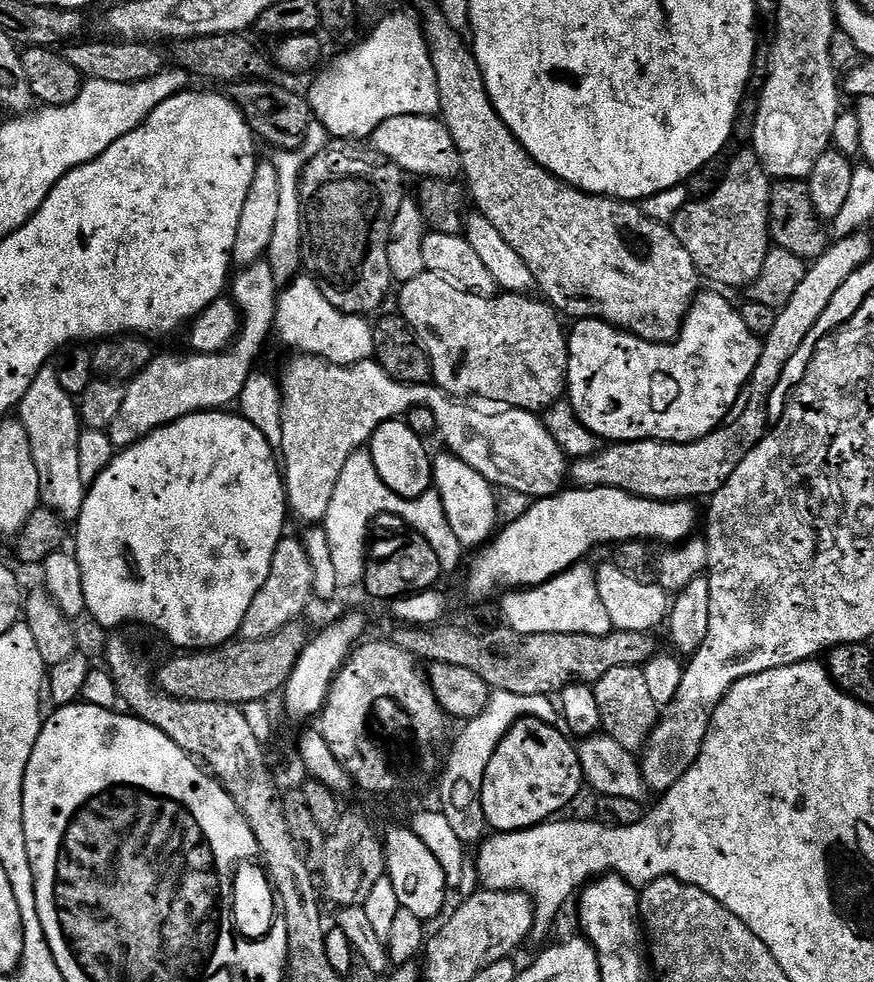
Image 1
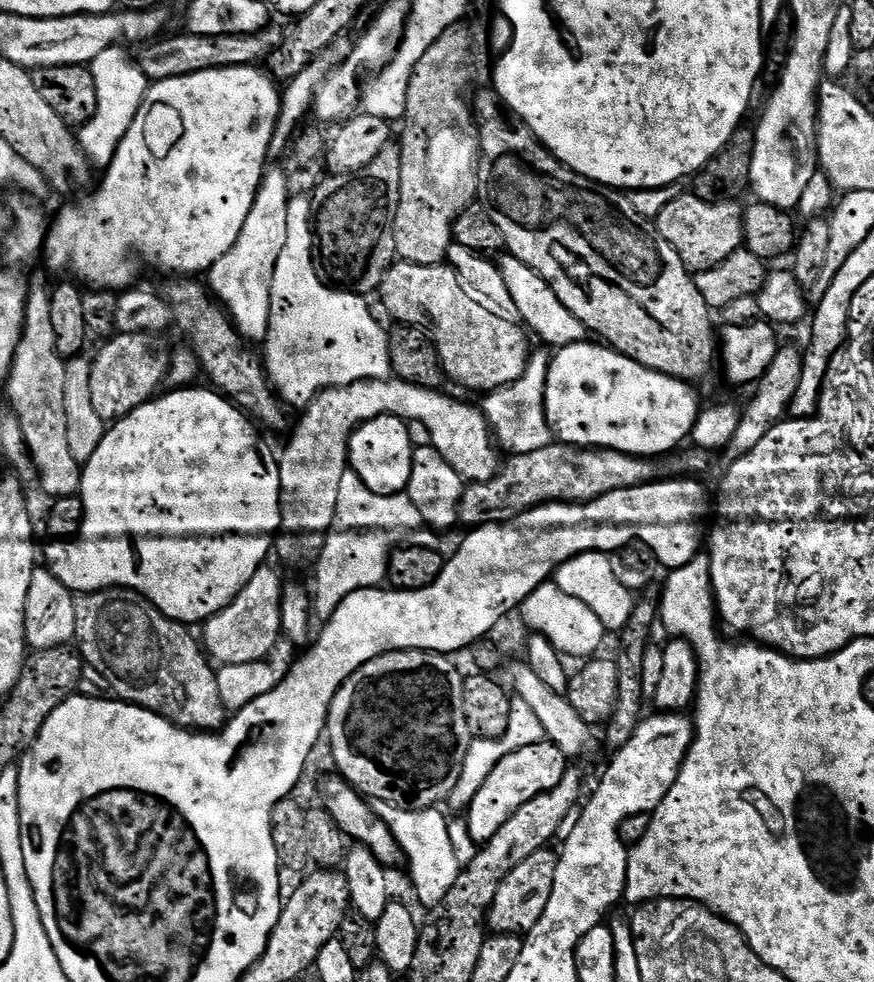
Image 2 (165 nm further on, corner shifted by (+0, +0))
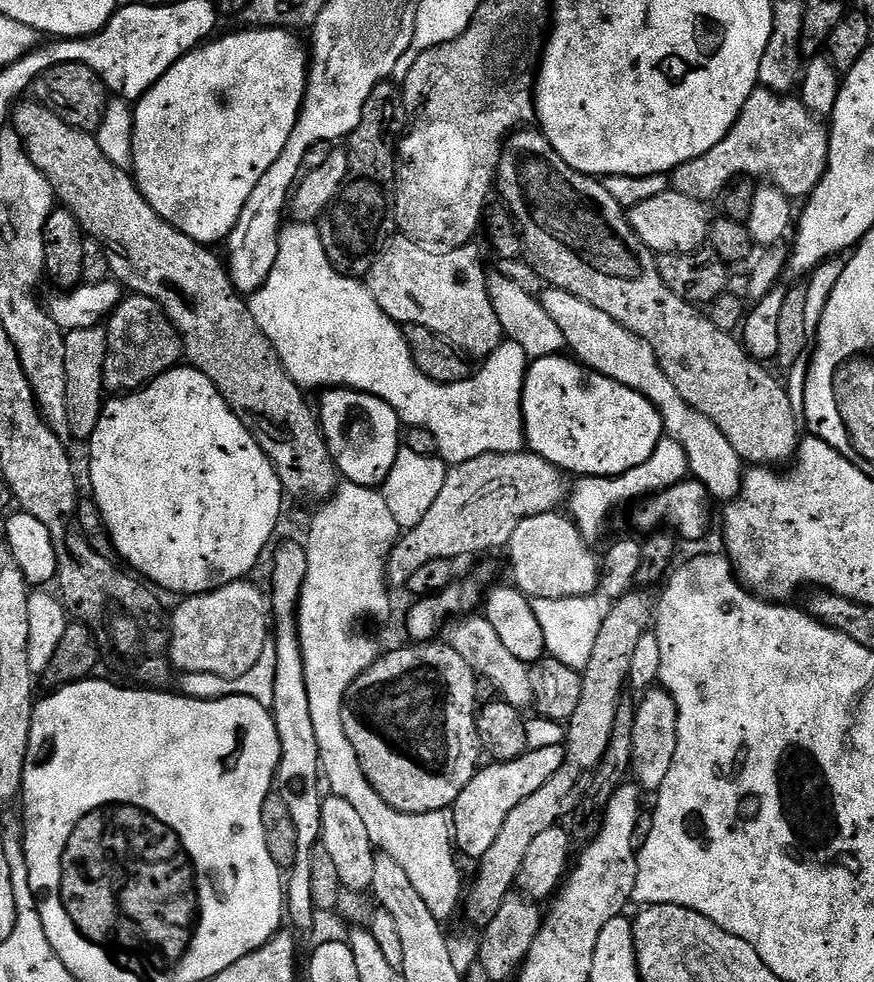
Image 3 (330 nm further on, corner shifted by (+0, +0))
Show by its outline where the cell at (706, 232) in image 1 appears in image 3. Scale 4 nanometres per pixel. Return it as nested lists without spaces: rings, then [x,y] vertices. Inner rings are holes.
[[[669,190],[627,209],[626,219],[632,227],[632,235],[645,244],[649,252],[673,256],[676,252],[701,251],[709,243],[710,215],[704,208],[707,207],[701,201]]]

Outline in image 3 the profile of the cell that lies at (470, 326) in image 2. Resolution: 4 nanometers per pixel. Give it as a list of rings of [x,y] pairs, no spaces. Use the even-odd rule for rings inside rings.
[[[393,239],[374,262],[366,283],[374,302],[390,319],[401,326],[426,326],[469,357],[486,358],[502,343],[500,323],[488,297],[486,267],[476,246],[431,252],[413,240]]]

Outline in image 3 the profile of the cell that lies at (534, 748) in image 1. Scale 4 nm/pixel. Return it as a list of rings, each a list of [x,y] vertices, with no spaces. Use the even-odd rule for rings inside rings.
[[[563,743],[529,748],[518,758],[492,762],[489,768],[484,766],[477,771],[470,786],[458,794],[456,803],[450,809],[454,844],[461,857],[469,856],[472,862],[476,862],[486,854],[486,850],[490,850],[494,838],[498,838],[498,830],[502,830],[502,822],[506,822],[506,814],[510,814],[510,810],[514,810],[522,798],[530,798],[530,794],[539,790],[558,771],[558,766],[562,766],[564,749]]]

